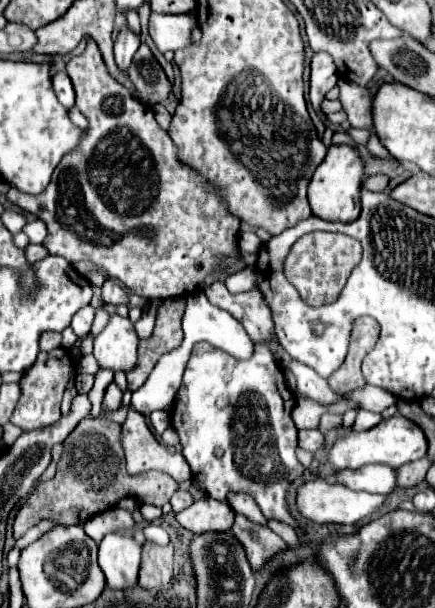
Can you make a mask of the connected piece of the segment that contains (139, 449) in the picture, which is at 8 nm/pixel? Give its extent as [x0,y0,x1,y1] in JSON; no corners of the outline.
[120,407,192,483]

